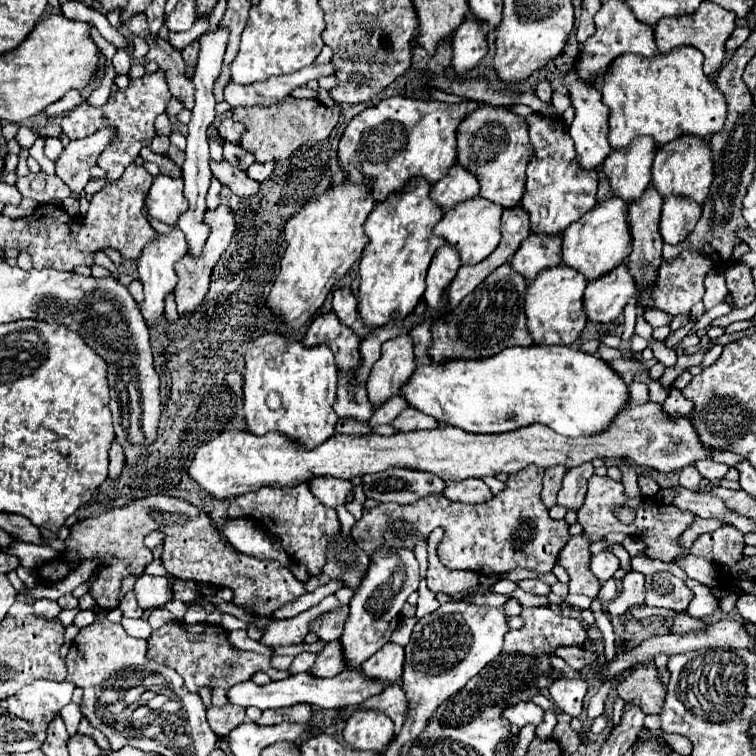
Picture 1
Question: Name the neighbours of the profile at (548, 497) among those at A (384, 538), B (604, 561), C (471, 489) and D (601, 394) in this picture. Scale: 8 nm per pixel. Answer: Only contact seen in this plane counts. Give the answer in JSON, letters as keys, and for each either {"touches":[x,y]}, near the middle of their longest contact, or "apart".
{"A":{"touches":[541,491]},"B":"apart","C":"apart","D":"apart"}

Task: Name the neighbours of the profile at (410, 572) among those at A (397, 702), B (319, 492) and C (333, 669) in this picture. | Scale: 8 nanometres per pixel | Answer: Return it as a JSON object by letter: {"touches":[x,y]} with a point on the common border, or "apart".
{"A":"apart","B":"apart","C":{"touches":[342,655]}}

